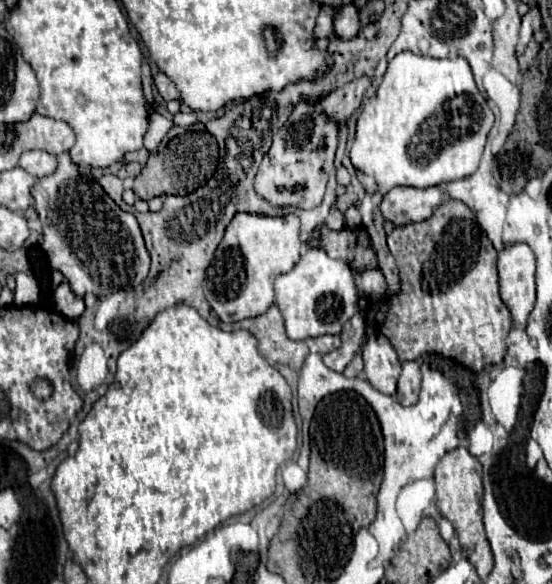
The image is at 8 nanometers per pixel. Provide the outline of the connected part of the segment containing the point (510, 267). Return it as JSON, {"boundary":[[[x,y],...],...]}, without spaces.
{"boundary":[[[513,244],[499,252],[499,284],[501,284],[501,300],[511,312],[513,324],[519,330],[527,328],[529,314],[535,308],[535,256],[527,244]]]}

